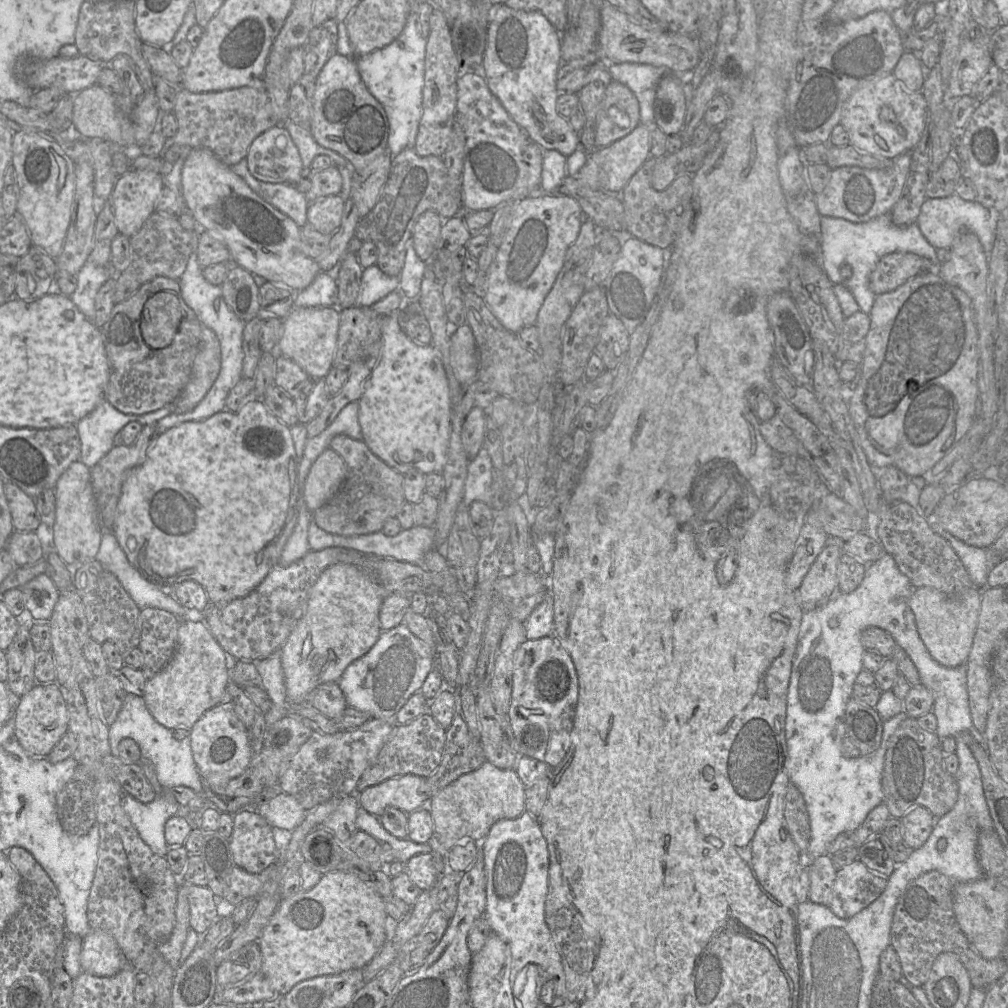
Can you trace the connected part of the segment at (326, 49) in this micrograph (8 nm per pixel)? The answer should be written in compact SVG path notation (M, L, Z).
M328 19L312 27L303 46L304 75L316 79L325 63L337 53L338 22Z

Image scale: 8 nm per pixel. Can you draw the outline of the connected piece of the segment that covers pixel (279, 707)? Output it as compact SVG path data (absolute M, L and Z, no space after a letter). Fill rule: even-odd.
M280 651L263 660L252 661L262 678L262 689L271 700L270 709L264 714L266 727L286 716L286 688Z

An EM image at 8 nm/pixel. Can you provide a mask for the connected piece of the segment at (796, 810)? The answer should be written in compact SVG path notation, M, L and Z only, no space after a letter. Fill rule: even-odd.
M789 783L785 795L784 817L788 831L805 859L810 839L809 816L802 794L792 783Z

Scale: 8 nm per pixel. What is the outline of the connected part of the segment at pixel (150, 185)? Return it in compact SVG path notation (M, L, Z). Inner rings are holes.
M129 169L117 178L111 194L111 205L119 234L131 238L141 229L144 222L156 210L163 187L163 176L152 170Z

